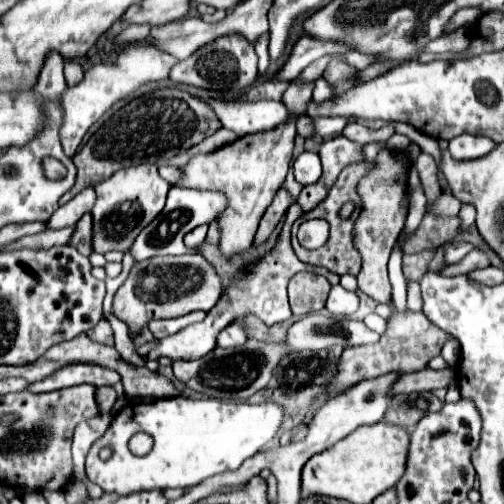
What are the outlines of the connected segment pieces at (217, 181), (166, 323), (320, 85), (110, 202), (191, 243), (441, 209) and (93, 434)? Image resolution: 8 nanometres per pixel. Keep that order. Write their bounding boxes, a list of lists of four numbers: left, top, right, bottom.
[[178,124,296,256],[148,310,206,340],[312,76,334,102],[92,164,170,254],[184,224,208,248],[436,194,462,216],[72,412,112,498]]

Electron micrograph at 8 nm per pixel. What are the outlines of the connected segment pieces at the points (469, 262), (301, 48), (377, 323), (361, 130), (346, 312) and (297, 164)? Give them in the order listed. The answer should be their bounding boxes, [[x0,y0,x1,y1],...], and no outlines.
[[438,250,490,276],[272,36,348,82],[364,313,387,335],[344,124,394,144],[326,284,358,316],[294,152,322,186]]

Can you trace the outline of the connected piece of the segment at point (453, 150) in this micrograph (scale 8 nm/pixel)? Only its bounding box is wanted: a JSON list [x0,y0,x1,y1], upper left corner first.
[448,134,496,160]

